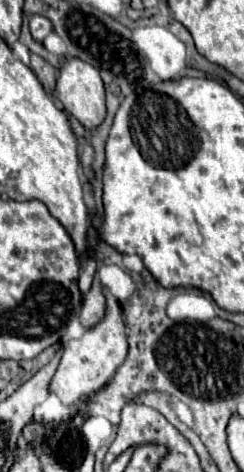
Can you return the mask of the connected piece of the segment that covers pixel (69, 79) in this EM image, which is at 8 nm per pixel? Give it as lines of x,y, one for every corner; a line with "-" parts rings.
70,58
60,68
56,90
62,106
88,130
94,132
106,118
106,92
100,72
82,60

